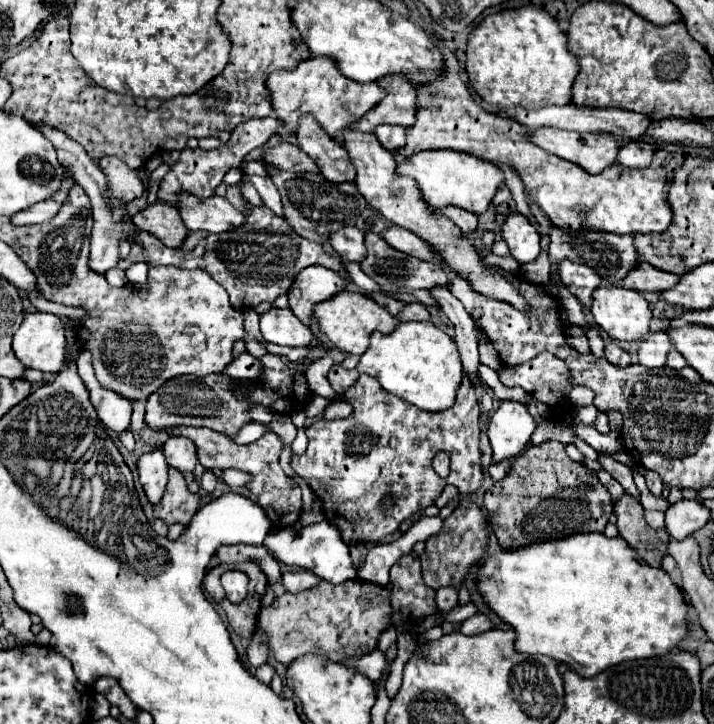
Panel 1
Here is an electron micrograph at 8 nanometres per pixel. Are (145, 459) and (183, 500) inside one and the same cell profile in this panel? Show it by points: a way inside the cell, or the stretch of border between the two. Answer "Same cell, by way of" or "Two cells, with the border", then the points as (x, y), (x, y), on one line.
Two cells, with the border (154, 505), (160, 502), (162, 496), (164, 495), (164, 492), (166, 491), (167, 475), (168, 470), (170, 468)

